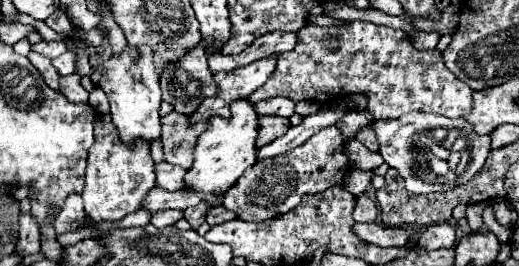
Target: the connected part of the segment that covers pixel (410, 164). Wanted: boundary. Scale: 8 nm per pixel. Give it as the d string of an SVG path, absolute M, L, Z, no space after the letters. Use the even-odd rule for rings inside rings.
M407 113L397 119L375 121L371 127L385 163L397 169L405 181L405 189L417 195L449 191L471 181L489 155L489 137L477 135L465 119L449 119L435 113ZM447 147L451 147L451 151Z

